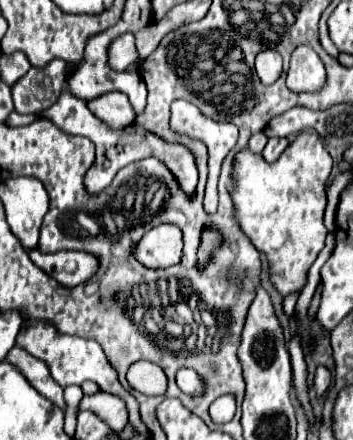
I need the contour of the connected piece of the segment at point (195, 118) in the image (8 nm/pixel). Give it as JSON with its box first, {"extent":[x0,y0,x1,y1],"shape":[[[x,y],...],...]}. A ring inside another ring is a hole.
{"extent":[170,100,238,214],"shape":[[[176,100],[171,105],[171,117],[170,117],[171,129],[178,134],[186,134],[190,138],[196,138],[200,142],[206,144],[208,148],[208,182],[206,182],[206,196],[204,196],[204,210],[208,210],[210,214],[216,212],[216,206],[218,206],[218,176],[220,176],[220,164],[224,160],[224,156],[234,148],[236,140],[238,140],[238,128],[234,124],[228,124],[228,122],[216,122],[208,116],[204,116],[202,112],[198,112],[198,108],[194,104],[186,100]]]}

